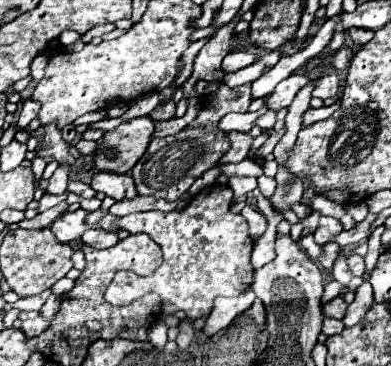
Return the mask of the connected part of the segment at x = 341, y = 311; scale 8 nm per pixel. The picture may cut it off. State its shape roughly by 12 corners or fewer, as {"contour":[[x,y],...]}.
{"contour":[[342,296],[322,308],[326,316],[342,320],[348,304]]}

